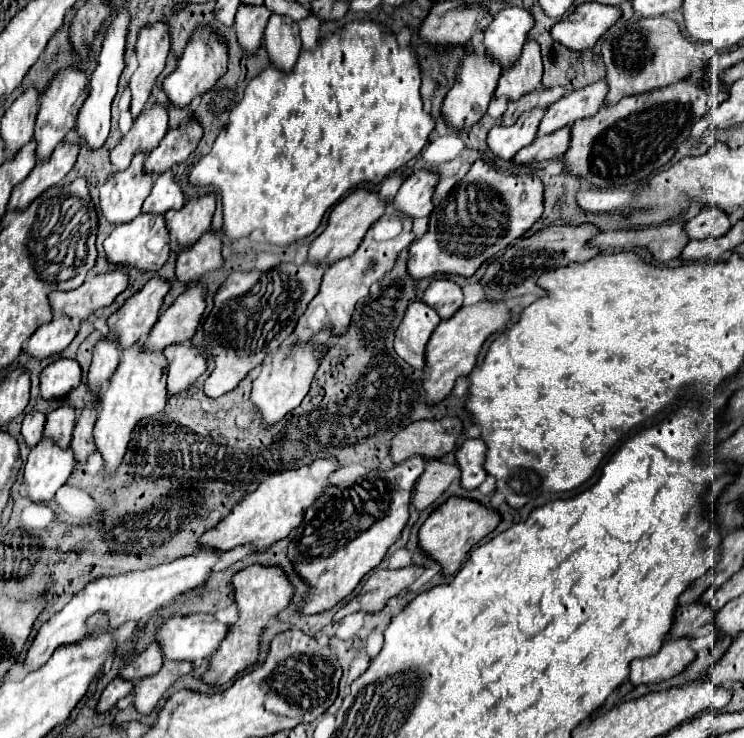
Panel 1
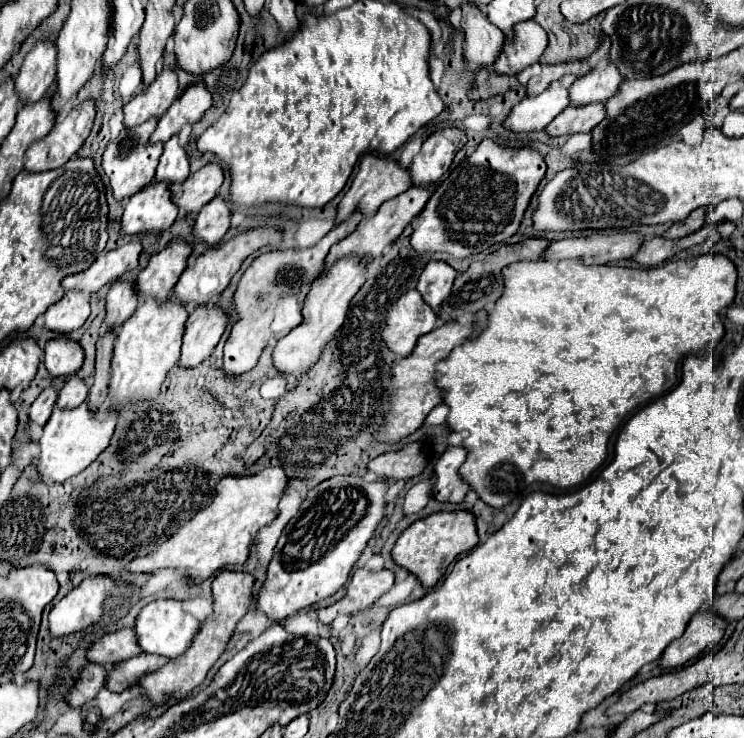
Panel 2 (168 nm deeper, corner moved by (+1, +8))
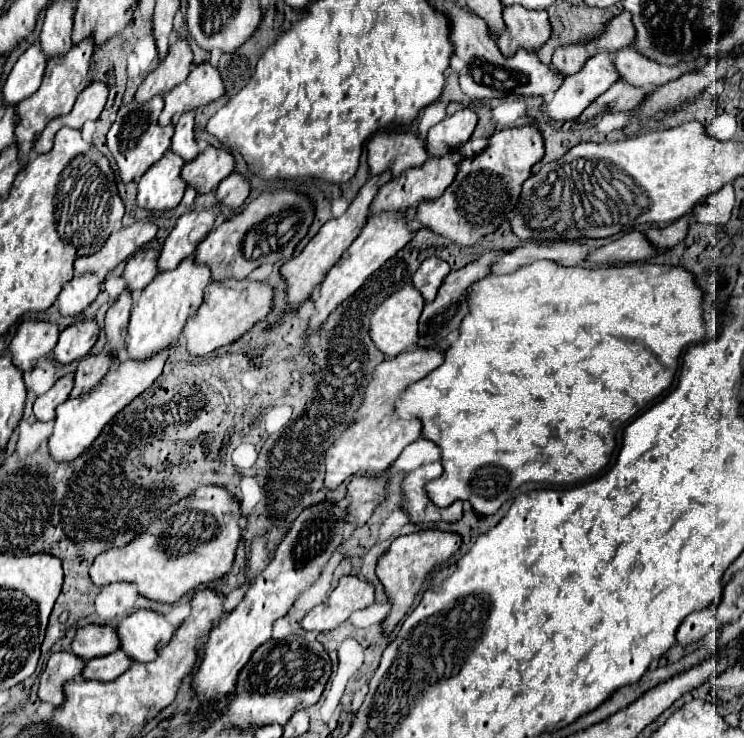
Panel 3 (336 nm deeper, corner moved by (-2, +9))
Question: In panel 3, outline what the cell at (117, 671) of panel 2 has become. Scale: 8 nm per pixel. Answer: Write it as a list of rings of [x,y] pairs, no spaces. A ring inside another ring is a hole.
[[[116,650],[114,654],[92,658],[86,662],[86,668],[82,672],[82,678],[86,680],[98,680],[98,682],[112,682],[118,676],[122,676],[130,666],[132,658],[124,650]]]

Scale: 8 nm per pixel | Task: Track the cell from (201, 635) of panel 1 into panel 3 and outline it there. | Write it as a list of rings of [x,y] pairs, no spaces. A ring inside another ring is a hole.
[[[150,608],[138,610],[124,618],[118,626],[118,636],[122,642],[122,650],[134,658],[136,662],[150,662],[158,656],[158,650],[174,638],[174,630],[178,624],[166,620],[164,614],[154,612]]]

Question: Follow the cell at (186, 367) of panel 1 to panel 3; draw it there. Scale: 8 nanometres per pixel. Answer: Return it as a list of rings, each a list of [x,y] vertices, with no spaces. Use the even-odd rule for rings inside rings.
[[[222,280],[210,282],[204,290],[204,302],[196,316],[184,326],[186,348],[192,356],[206,356],[220,346],[238,340],[254,322],[262,320],[272,308],[272,288],[254,280]]]

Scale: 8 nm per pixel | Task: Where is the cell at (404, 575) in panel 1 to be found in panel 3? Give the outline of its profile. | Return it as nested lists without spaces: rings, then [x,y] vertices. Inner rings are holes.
[[[354,574],[342,576],[326,602],[314,606],[302,620],[304,630],[328,632],[350,618],[352,612],[374,604],[376,588],[372,582]]]

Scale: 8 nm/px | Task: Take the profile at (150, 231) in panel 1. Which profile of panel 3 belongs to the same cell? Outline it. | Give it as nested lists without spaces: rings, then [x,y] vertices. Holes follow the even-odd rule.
[[[166,152],[140,180],[136,202],[142,210],[166,212],[180,204],[186,184],[180,178],[184,162],[172,152]]]

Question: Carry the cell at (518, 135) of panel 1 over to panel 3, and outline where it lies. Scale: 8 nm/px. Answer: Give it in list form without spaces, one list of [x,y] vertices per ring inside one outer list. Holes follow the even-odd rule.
[[[600,52],[600,54],[592,56],[592,58],[586,62],[586,66],[582,66],[582,70],[580,70],[578,74],[566,76],[564,82],[562,82],[562,86],[560,86],[556,92],[552,92],[552,94],[548,94],[548,96],[544,98],[540,110],[542,110],[550,120],[556,120],[556,122],[574,120],[574,118],[578,118],[578,116],[584,112],[584,108],[588,108],[588,104],[590,104],[596,96],[600,96],[602,92],[606,92],[618,78],[620,78],[620,76],[618,76],[618,72],[614,70],[614,66],[612,66],[612,62],[610,62],[610,54]]]

